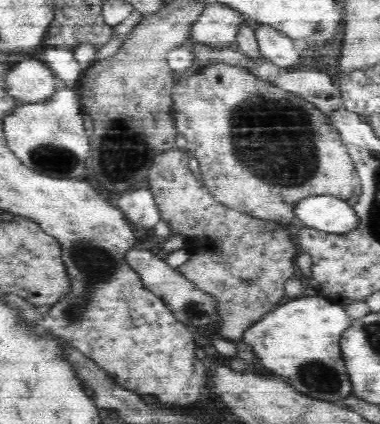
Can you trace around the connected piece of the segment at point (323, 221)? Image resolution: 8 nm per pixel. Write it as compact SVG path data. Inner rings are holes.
M311 196L296 208L298 227L312 227L326 232L352 232L360 224L359 214L347 200L338 196Z

